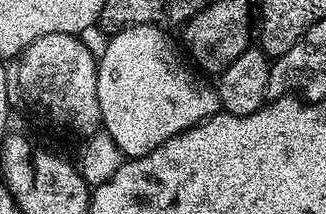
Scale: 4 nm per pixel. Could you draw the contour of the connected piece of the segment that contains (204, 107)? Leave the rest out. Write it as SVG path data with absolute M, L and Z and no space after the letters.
M129 24L110 37L103 56L101 52L98 57L97 102L101 106L101 128L117 142L124 157L149 154L161 142L220 111L218 91L212 85L210 88L186 59L179 57L180 49L177 44L175 49L167 35L158 24Z

